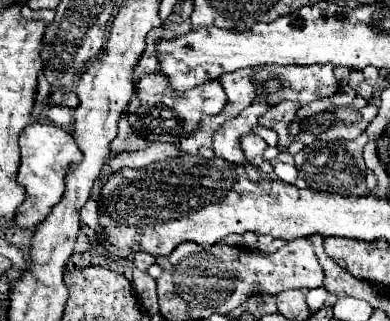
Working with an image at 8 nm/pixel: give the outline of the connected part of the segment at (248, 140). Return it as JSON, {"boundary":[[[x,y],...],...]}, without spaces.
{"boundary":[[[246,134],[242,136],[242,150],[246,154],[246,160],[254,166],[260,166],[264,162],[264,150],[268,148],[268,144],[256,136],[256,134]]]}

